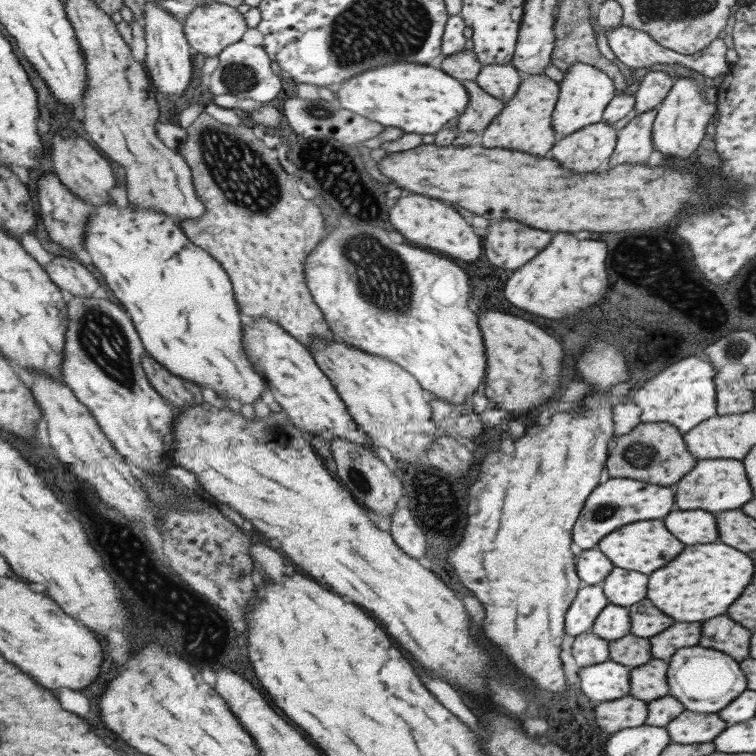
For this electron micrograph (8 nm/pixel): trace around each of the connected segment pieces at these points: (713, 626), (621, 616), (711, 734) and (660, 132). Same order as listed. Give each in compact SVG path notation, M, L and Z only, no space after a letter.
M717 616L701 624L699 646L715 649L729 655L740 663L749 656L751 630L731 620L728 616Z
M607 603L595 617L591 631L607 642L629 634L630 620L627 607Z
M687 710L665 726L669 740L675 744L711 742L723 728L725 722L716 714L695 714Z
M677 77L665 98L657 106L657 112L651 128L653 150L665 156L684 159L699 146L705 136L705 126L711 115L715 114L715 103L707 103L701 90L691 77Z

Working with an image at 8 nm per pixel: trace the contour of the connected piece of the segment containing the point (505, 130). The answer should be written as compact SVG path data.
M543 73L525 75L521 78L516 92L501 111L489 121L483 134L481 134L481 146L485 148L509 148L509 150L523 150L529 154L543 156L557 140L553 127L551 127L551 113L557 102L557 84Z

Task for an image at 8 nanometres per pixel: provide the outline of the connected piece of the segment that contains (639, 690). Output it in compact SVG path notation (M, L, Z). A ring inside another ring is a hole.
M651 659L638 667L630 667L629 695L645 703L668 694L666 670L668 661Z

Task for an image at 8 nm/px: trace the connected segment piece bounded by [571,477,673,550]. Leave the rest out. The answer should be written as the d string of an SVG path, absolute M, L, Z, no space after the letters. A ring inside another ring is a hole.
M611 478L601 482L587 495L579 516L575 519L571 530L572 542L582 550L587 550L596 544L617 526L635 522L635 520L651 520L663 518L673 504L673 492L669 488L653 486L639 480Z

